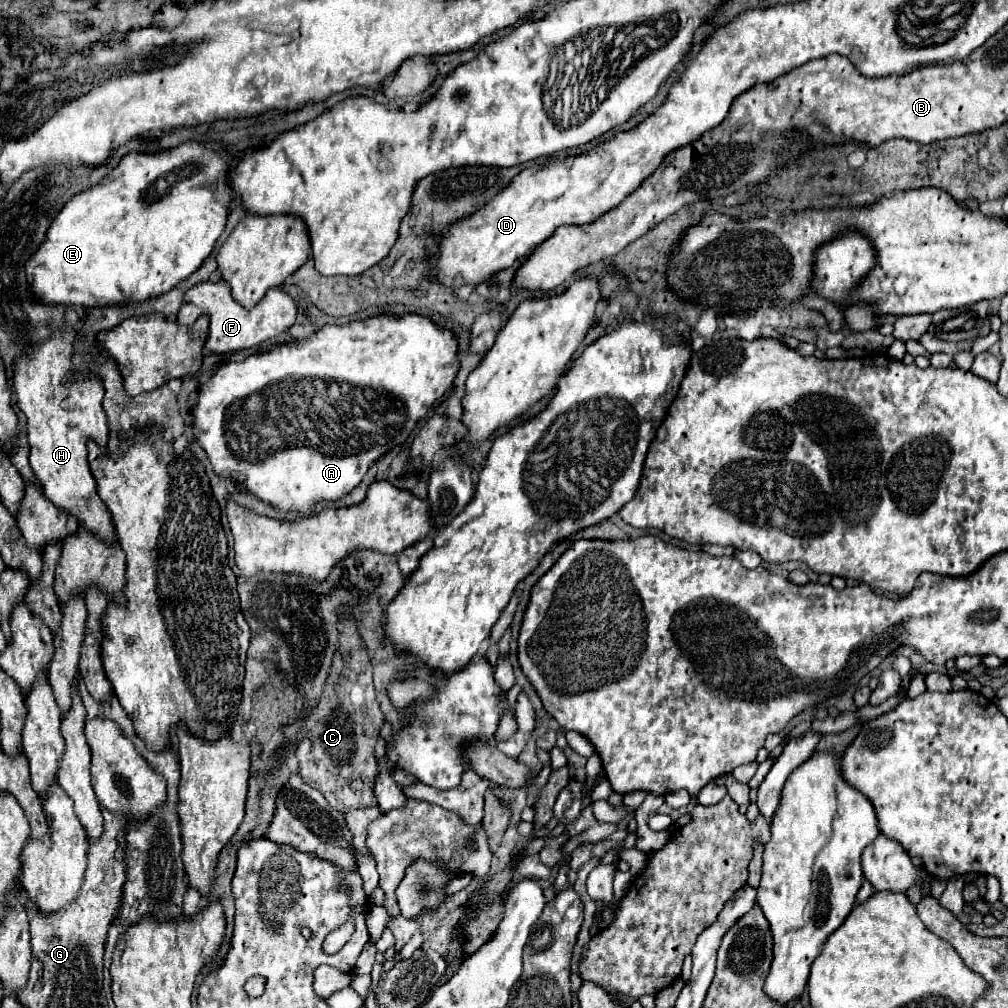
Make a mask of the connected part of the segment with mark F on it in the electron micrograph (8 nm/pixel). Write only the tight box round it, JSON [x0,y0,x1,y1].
[178,280,296,354]

